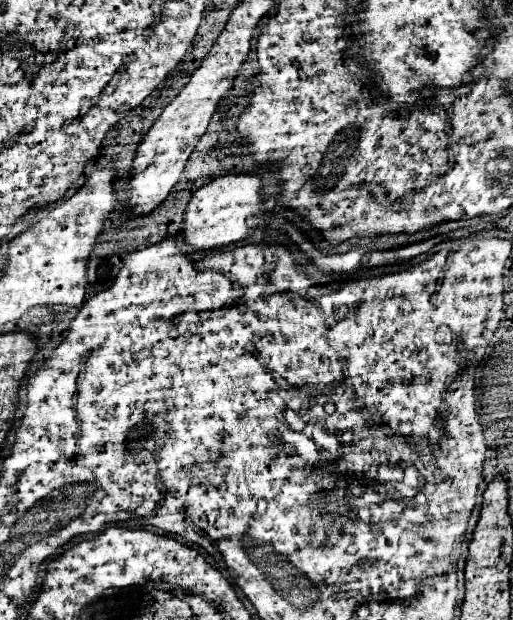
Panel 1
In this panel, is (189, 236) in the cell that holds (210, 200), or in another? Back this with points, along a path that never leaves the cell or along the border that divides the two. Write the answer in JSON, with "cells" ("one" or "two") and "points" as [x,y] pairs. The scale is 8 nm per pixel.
{"cells":"one","points":[[200,217]]}

